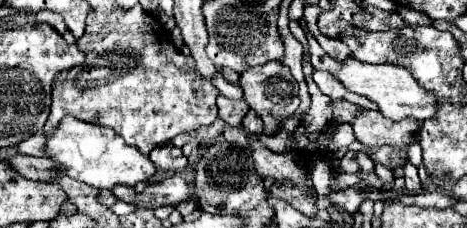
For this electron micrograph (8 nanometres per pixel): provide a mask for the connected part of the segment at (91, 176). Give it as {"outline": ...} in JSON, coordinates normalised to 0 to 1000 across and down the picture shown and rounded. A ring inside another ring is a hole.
{"outline":[[[137,509],[128,544],[99,596],[94,675],[116,702],[128,746],[171,798],[184,798],[210,833],[244,833],[248,816],[291,816],[304,789],[321,789],[334,728],[296,649],[274,640],[244,570],[176,535],[154,509]]]}

